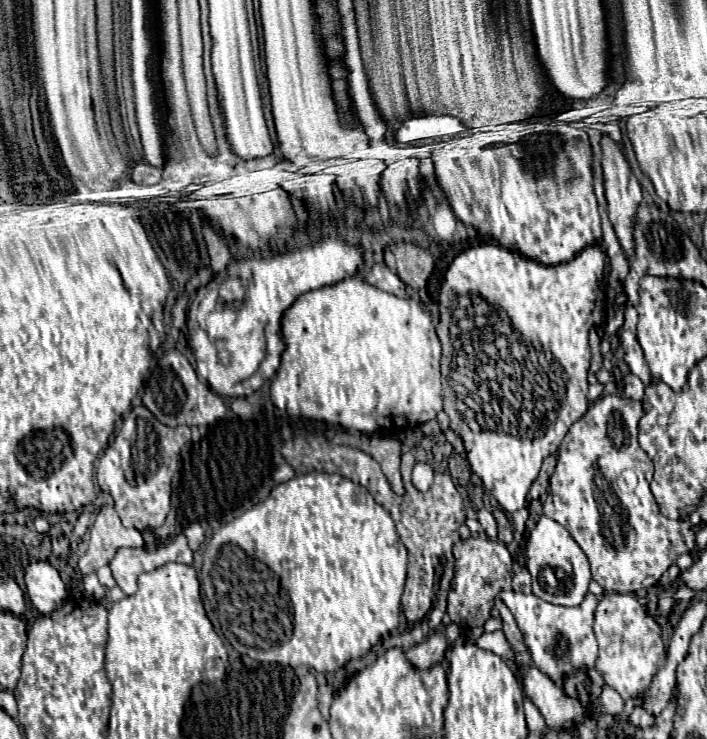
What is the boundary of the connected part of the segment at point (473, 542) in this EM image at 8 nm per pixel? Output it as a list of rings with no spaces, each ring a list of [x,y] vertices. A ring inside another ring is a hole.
[[[470,537],[468,541],[460,541],[454,545],[456,557],[456,575],[452,579],[452,587],[448,591],[447,609],[442,625],[452,623],[460,627],[482,627],[492,611],[494,597],[512,587],[513,559],[506,545],[501,541],[493,541],[486,537]]]

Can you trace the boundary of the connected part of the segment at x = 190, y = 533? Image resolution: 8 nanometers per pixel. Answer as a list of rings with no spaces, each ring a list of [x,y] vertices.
[[[192,523],[184,533],[186,533],[188,543],[190,543],[190,547],[192,547],[194,551],[200,549],[200,547],[204,545],[204,541],[206,541],[206,529],[204,529],[200,523]]]

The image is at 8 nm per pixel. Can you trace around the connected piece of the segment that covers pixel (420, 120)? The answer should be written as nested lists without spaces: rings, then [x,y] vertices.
[[[422,115],[422,117],[410,117],[408,121],[404,121],[396,133],[396,141],[414,143],[422,139],[440,139],[440,137],[450,139],[460,134],[467,134],[467,130],[456,117]]]

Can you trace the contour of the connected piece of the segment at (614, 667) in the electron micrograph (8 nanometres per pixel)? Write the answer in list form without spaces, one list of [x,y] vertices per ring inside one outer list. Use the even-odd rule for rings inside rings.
[[[604,593],[594,615],[594,633],[600,645],[596,671],[604,677],[604,683],[616,689],[624,701],[640,697],[650,687],[658,669],[666,663],[660,625],[632,595]]]

